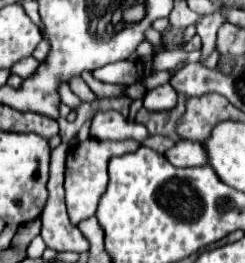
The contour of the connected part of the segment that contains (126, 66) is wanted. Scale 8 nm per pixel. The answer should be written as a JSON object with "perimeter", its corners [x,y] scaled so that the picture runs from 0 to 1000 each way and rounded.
{"perimeter":[[[465,236],[441,251],[400,259],[392,274],[376,274],[376,289],[408,312],[449,312],[449,319],[547,319],[563,304],[555,281],[555,243],[539,236]]]}

